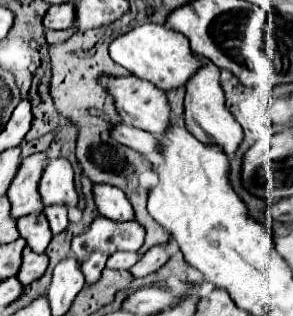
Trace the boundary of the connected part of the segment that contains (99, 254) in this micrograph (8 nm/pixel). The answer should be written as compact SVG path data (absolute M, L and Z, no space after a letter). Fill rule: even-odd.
M98 216L92 226L82 232L80 236L76 236L72 240L72 254L74 258L78 260L78 266L86 278L86 284L96 284L102 276L102 270L106 266L106 260L118 252L118 250L124 250L124 252L138 252L138 248L144 244L144 228L132 220L132 222L114 222L114 220L108 220L104 216Z

